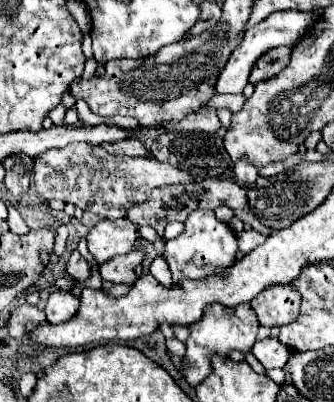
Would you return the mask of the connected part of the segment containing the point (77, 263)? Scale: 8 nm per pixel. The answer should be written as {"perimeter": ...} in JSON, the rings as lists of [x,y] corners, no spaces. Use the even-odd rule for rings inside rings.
{"perimeter":[[[72,251],[70,259],[64,265],[64,273],[76,281],[82,281],[86,277],[90,277],[90,267],[88,263],[82,259],[82,255],[78,251]]]}

